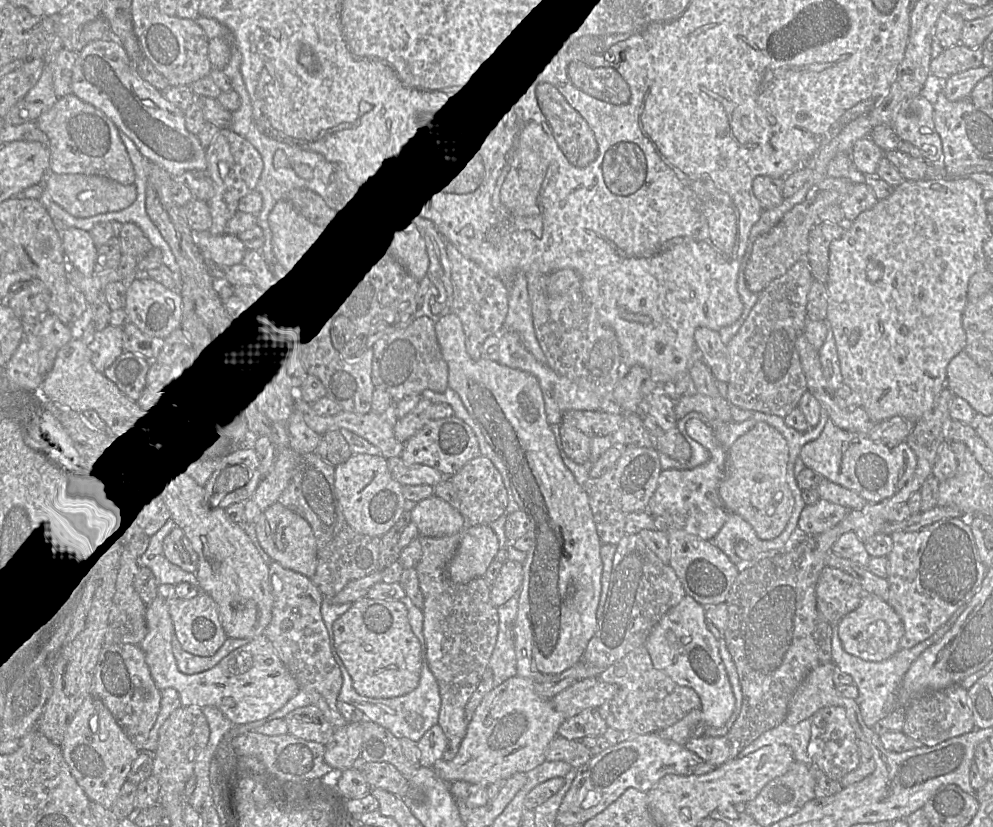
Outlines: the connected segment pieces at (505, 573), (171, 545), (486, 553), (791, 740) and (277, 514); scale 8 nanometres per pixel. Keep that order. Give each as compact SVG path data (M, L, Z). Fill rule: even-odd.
M507 559L494 583L490 585L490 599L495 607L507 602L520 590L523 582L523 566L520 562Z
M179 526L174 527L164 538L163 551L165 557L171 563L187 572L196 572L198 556L184 531Z
M489 525L466 526L448 566L450 579L466 584L483 577L498 550L498 537Z
M810 719L801 721L796 725L788 725L785 722L782 722L777 727L761 734L756 740L745 747L738 754L737 758L743 758L763 746L768 746L771 744L784 744L792 750L796 761L800 761L810 766L813 764L808 755L810 737Z
M278 501L255 522L258 542L265 553L282 567L312 578L317 568L317 542L310 524Z

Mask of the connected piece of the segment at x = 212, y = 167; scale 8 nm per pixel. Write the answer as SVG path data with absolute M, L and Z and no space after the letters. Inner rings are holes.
M229 127L219 128L218 133L205 147L206 172L213 185L213 195L207 201L211 215L211 226L208 229L213 235L224 234L227 221L238 209L238 201L256 189L263 169L263 161L257 149L245 138Z

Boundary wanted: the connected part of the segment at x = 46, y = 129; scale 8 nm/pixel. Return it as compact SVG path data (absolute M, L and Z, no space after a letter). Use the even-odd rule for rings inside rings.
M73 93L58 98L35 122L49 139L50 172L98 175L125 185L135 182L134 167L117 126L102 111Z

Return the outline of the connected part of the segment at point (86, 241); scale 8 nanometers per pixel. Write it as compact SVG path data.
M66 227L61 232L61 242L68 265L84 276L95 272L97 247L89 231Z

